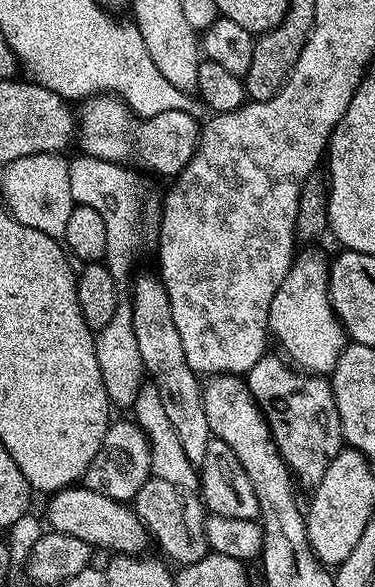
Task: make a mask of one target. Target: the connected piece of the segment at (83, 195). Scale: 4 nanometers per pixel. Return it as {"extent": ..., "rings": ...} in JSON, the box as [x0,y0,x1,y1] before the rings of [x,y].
{"extent":[69,160,141,256],"rings":[[[69,160],[74,205],[82,204],[91,206],[91,210],[99,210],[103,223],[107,225],[107,253],[117,256],[131,255],[137,244],[137,223],[141,220],[140,186],[124,168],[124,163],[81,160]]]}

